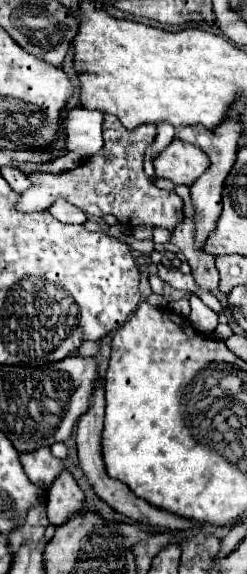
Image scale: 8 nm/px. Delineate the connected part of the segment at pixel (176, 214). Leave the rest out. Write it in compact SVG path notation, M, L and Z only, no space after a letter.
M104 115L104 147L98 155L82 159L82 165L52 175L52 173L32 173L28 175L32 179L30 191L20 195L18 209L20 211L46 211L56 199L66 199L68 203L82 209L86 215L92 217L104 217L114 215L118 223L128 227L138 225L150 225L150 227L162 227L172 231L182 219L182 199L174 191L164 191L154 185L150 177L146 177L142 161L146 147L156 137L156 125L148 123L142 127L136 127L134 131L128 131L118 117Z

